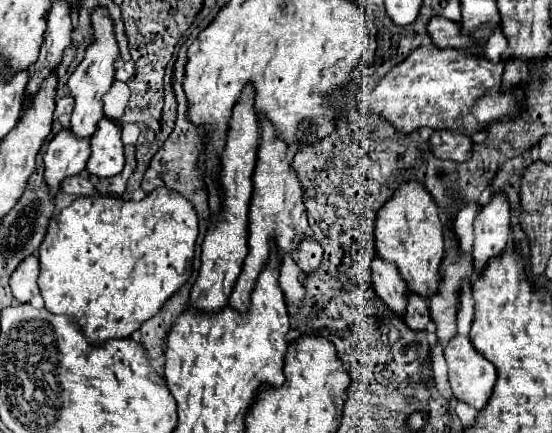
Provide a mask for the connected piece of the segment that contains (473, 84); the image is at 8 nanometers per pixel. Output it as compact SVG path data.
M435 16L427 24L427 34L435 46L415 48L401 64L389 70L373 90L357 90L355 98L359 102L359 114L377 114L403 134L411 134L427 126L431 130L449 130L473 136L477 130L497 122L501 116L513 116L519 110L515 94L501 92L503 62L491 64L487 58L463 52L469 50L469 38L461 32L459 24L443 16Z

